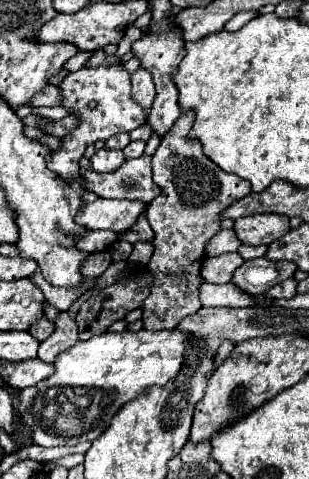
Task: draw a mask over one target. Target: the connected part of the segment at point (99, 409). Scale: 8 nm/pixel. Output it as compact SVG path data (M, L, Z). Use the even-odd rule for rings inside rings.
M138 330L138 332L104 332L86 342L76 342L72 350L56 356L54 374L36 386L20 390L18 396L18 420L32 430L32 440L38 446L74 446L80 442L96 440L106 428L112 416L130 400L140 396L148 386L164 386L184 366L188 336L180 330Z

